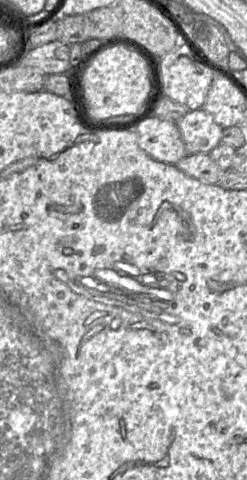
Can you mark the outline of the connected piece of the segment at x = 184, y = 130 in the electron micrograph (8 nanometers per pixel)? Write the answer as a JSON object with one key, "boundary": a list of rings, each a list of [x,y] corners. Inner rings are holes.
{"boundary":[[[203,108],[190,110],[176,124],[187,155],[209,153],[221,143],[223,128]]]}

